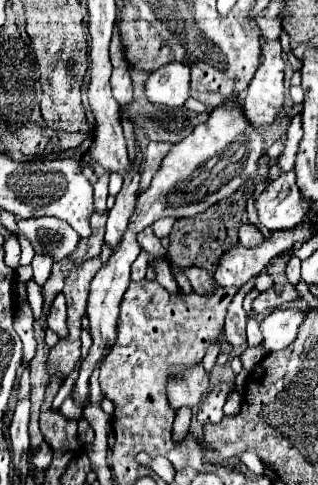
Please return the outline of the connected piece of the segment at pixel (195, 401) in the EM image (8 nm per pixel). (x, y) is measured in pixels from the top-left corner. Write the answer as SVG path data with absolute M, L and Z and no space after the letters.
M200 366L184 372L182 376L174 376L168 382L168 400L174 410L182 406L198 406L208 394L208 374Z

